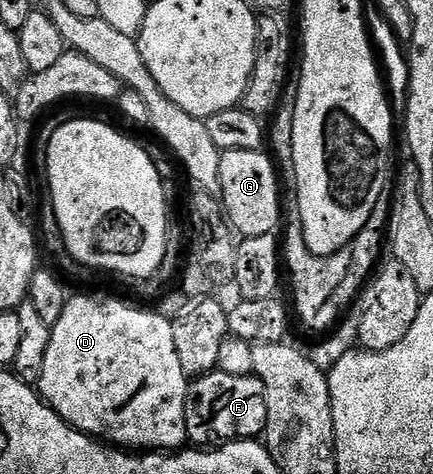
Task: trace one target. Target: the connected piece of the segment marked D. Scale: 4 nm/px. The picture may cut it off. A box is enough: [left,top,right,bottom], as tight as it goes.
[36,293,191,453]

